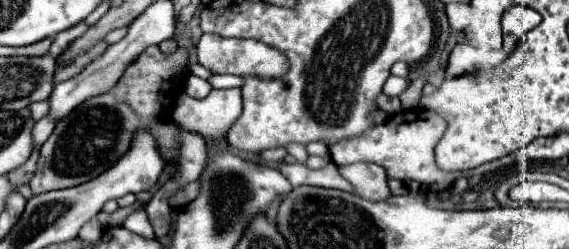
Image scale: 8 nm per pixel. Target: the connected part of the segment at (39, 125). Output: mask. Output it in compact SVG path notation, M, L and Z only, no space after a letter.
M43 117L41 121L37 121L31 131L33 133L33 147L41 147L49 139L53 129L55 129L55 123L49 121L49 117Z

